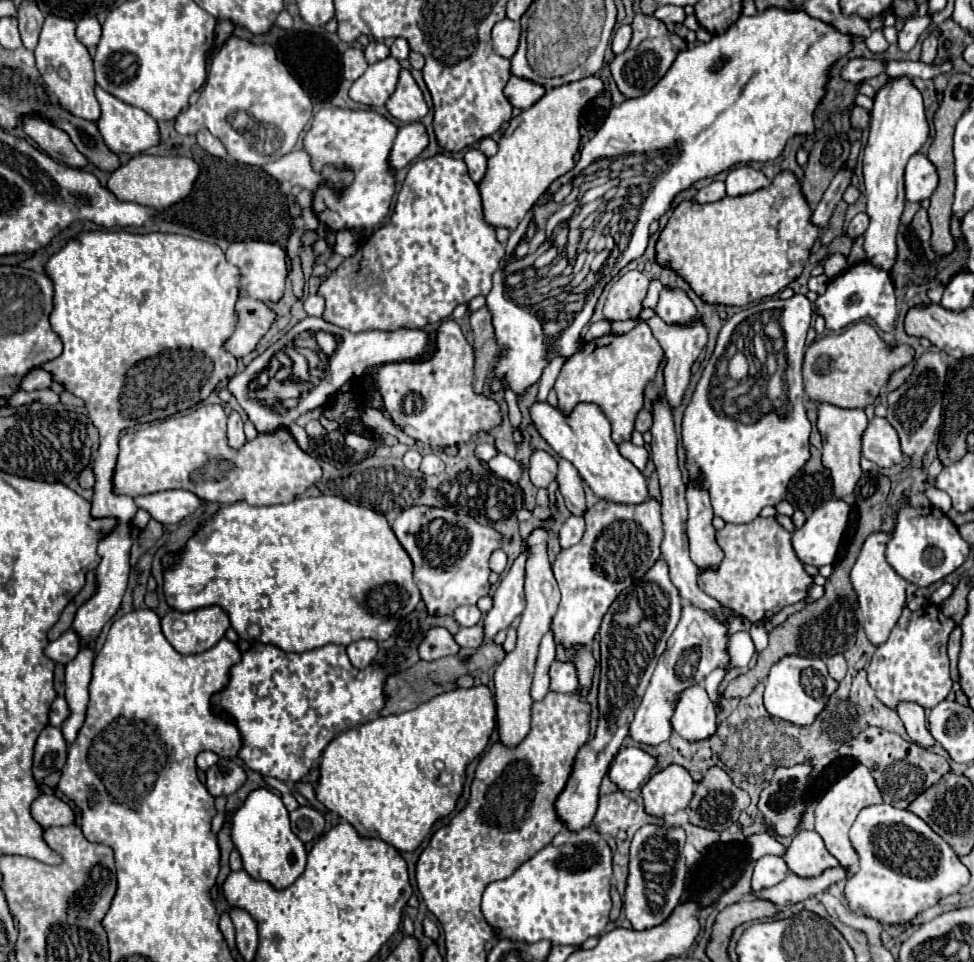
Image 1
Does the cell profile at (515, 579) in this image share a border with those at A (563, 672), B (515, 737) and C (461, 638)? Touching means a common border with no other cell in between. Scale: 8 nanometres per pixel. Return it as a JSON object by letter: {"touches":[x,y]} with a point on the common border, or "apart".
{"A":"apart","B":{"touches":[523,582]},"C":{"touches":[482,631]}}

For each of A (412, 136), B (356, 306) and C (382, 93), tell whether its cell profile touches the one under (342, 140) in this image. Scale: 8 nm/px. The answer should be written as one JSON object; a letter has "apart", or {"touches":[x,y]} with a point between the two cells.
{"A":{"touches":[390,152]},"B":{"touches":[380,225]},"C":{"touches":[369,107]}}

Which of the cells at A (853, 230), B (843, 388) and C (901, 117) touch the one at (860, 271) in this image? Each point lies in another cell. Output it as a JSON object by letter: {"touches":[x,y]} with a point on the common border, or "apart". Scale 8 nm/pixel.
{"A":"apart","B":{"touches":[853,324]},"C":{"touches":[877,266]}}

